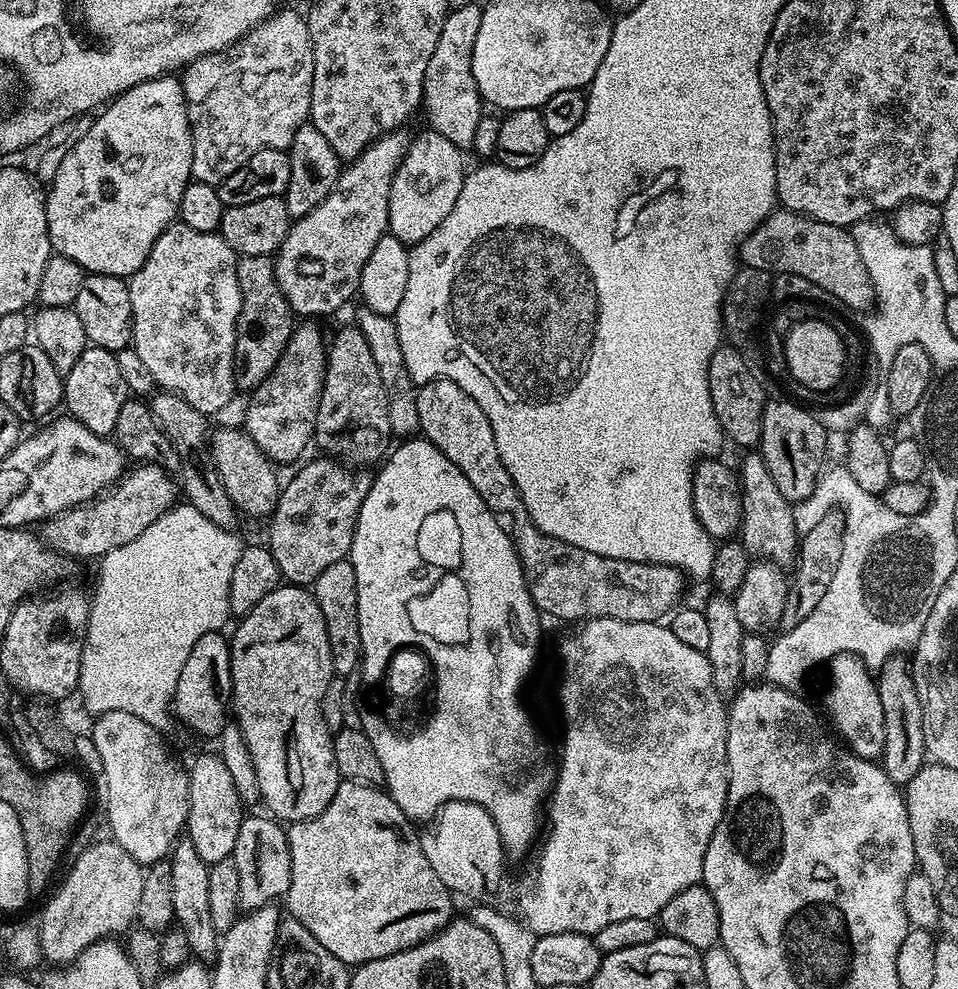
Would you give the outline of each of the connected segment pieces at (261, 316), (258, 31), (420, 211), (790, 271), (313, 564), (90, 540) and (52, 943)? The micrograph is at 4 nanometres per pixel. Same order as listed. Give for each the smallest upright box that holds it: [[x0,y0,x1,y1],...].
[[234,256,294,393],[182,10,314,184],[388,130,466,246],[738,211,876,313],[266,458,372,586],[43,463,177,560],[40,838,145,966]]

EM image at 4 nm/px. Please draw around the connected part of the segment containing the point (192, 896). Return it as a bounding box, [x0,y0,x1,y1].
[166,834,218,960]

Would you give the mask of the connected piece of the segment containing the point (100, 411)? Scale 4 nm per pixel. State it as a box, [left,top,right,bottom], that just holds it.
[62,346,130,438]

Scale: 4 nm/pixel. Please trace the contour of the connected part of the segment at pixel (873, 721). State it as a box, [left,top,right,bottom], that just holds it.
[826,653,885,759]

